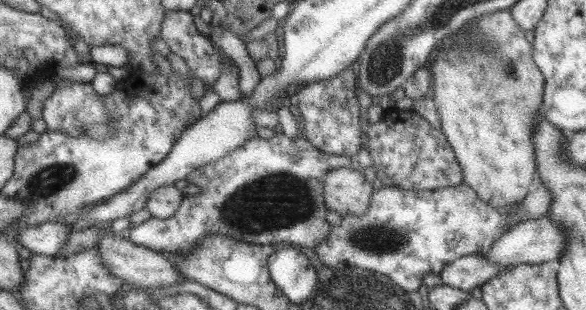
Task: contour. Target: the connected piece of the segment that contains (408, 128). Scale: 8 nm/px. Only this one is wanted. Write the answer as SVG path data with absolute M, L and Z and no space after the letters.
M391 107L385 110L379 123L366 127L365 149L376 169L385 173L390 183L401 189L431 191L457 187L463 182L463 170L445 134L442 130L433 128L413 109L402 111Z

